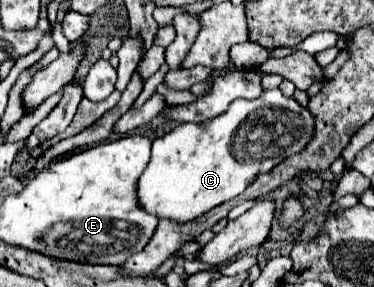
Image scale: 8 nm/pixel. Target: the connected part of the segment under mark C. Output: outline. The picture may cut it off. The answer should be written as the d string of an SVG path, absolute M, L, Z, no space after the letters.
M275 88L275 90L265 90L265 92L263 92L259 98L255 98L255 100L235 100L235 104L231 104L231 108L229 108L223 116L219 116L219 118L215 118L215 120L209 120L207 124L181 124L181 126L175 126L175 128L173 128L171 132L167 132L165 136L153 140L151 160L149 160L145 172L143 172L143 174L139 176L139 180L137 180L139 206L141 206L145 212L151 212L151 214L157 216L157 218L167 218L167 220L171 220L171 222L175 222L175 224L187 224L187 222L203 216L203 214L209 212L211 208L215 208L215 206L219 206L219 204L223 204L223 202L239 196L239 194L247 188L247 184L251 184L251 180L255 180L255 176L259 176L259 172L269 172L271 168L275 168L275 164L279 164L279 160L285 160L287 156L291 156L291 154L295 154L295 152L301 152L301 150L307 146L307 140L311 140L311 130L313 130L313 128L315 128L315 120L313 120L313 116L311 116L311 112L307 112L307 108L301 108L293 98L285 98L285 96L281 94L281 90L277 90L277 88Z

